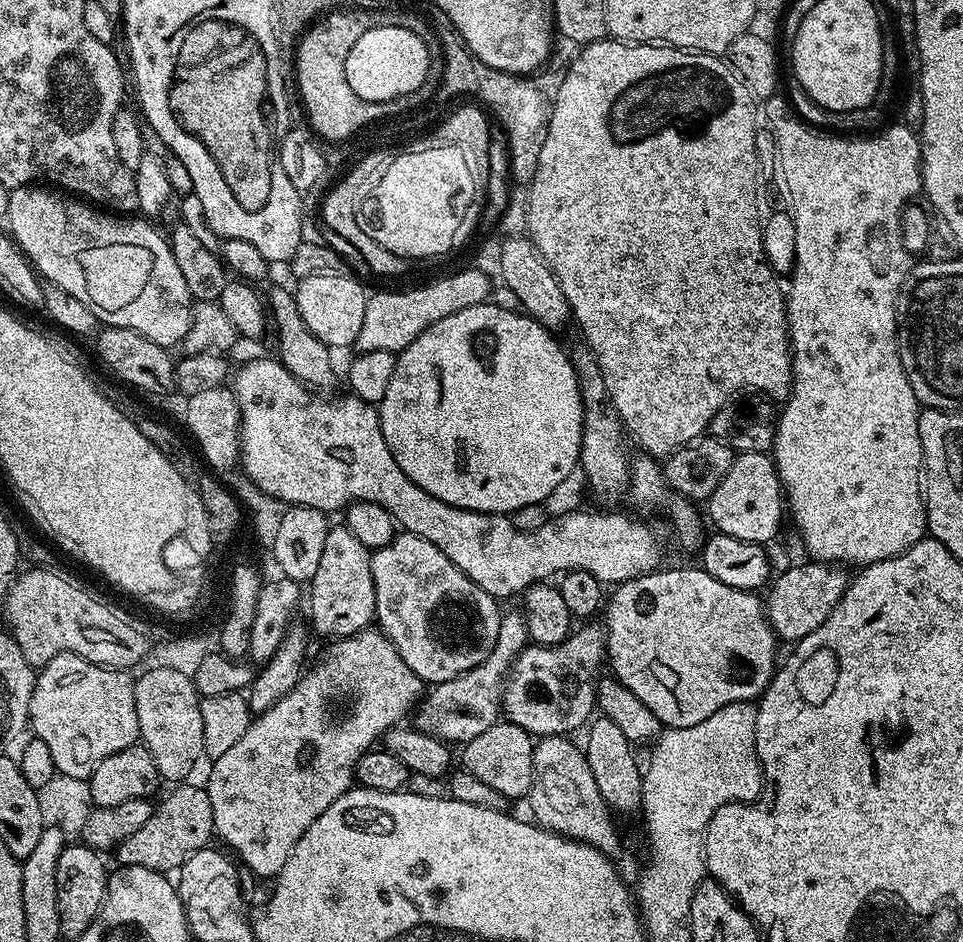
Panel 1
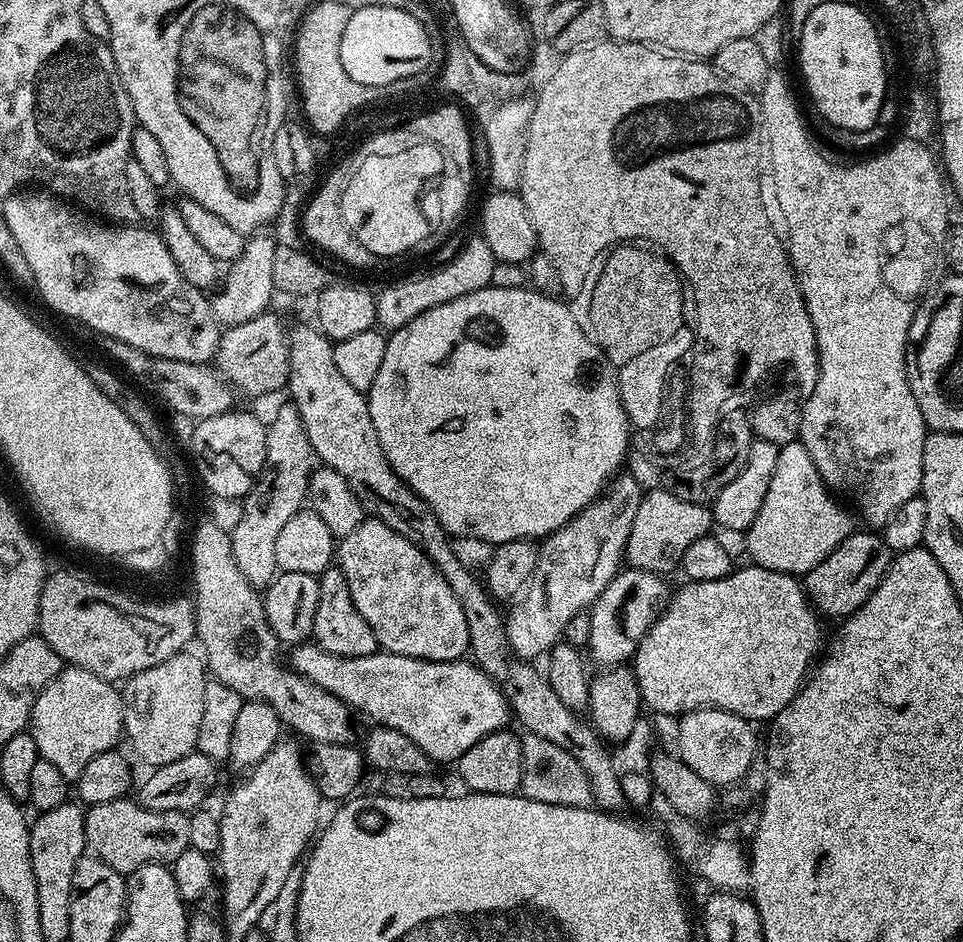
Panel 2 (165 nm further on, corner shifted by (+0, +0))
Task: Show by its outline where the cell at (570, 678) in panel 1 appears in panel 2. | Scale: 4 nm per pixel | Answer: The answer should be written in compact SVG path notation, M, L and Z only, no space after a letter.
M625 567L602 590L592 605L590 626L592 627L592 660L601 669L615 668L629 663L636 655L636 646L656 621L670 596L670 588L664 585L665 577L655 572Z

